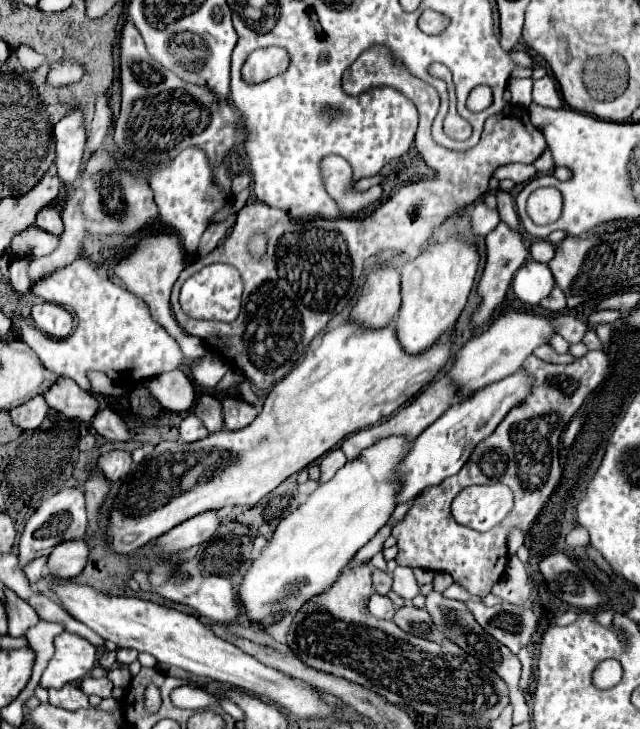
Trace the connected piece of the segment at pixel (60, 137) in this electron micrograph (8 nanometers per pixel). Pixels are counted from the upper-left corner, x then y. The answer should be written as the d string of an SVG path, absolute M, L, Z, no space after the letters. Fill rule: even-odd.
M78 110L66 114L54 128L56 132L56 168L62 184L72 184L78 180L80 162L84 154L84 144L88 132L84 128Z

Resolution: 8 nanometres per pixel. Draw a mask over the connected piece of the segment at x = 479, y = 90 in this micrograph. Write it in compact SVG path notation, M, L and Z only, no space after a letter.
M476 86L468 96L468 110L480 112L492 104L492 90L488 86Z

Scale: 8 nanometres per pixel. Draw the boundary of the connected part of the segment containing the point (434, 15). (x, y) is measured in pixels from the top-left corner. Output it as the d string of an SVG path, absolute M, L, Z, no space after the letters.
M424 10L418 21L419 28L426 34L440 34L448 24L450 18L434 10Z

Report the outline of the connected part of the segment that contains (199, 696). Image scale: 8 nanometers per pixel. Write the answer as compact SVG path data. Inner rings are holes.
M180 686L170 694L172 702L180 708L192 708L192 710L202 710L210 708L216 704L216 698L210 696L202 688L192 688L192 686Z

